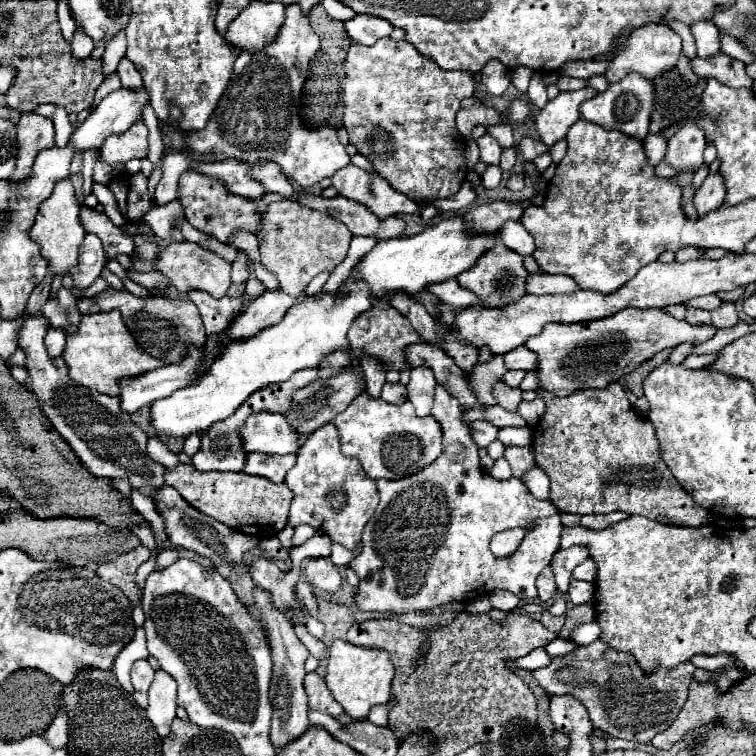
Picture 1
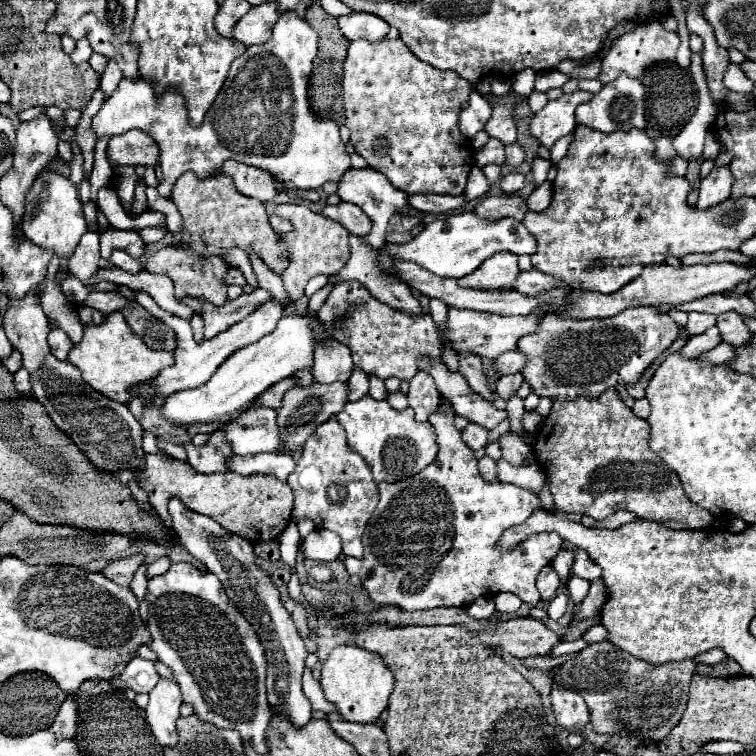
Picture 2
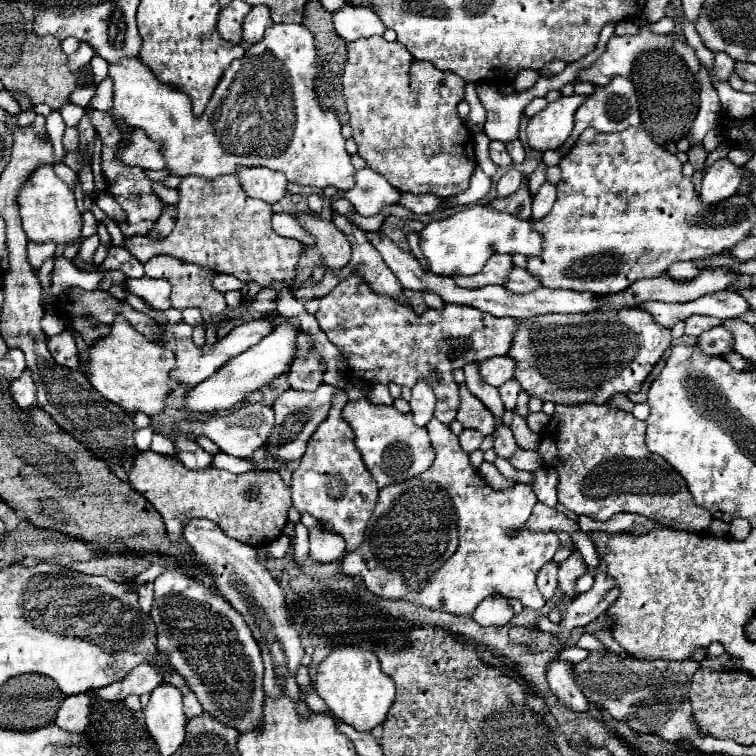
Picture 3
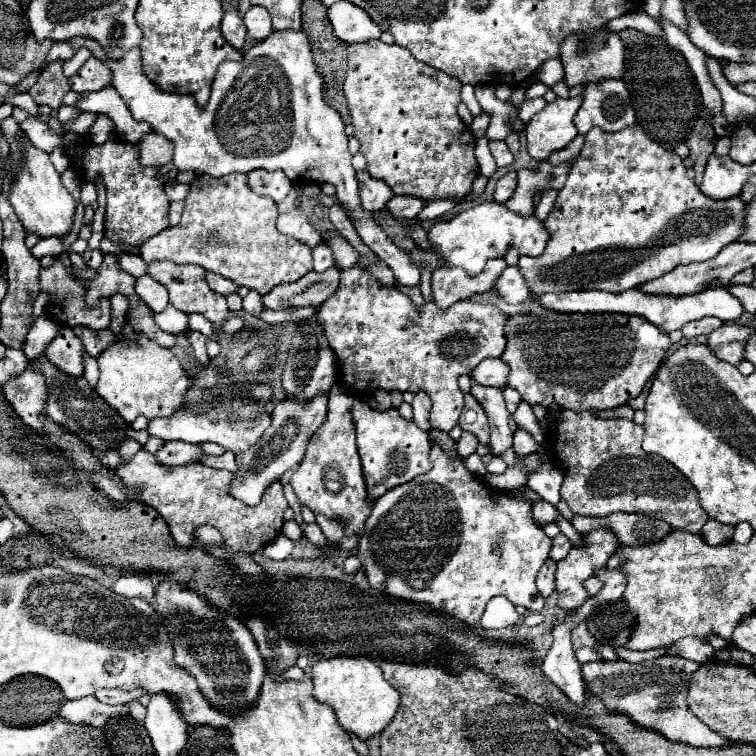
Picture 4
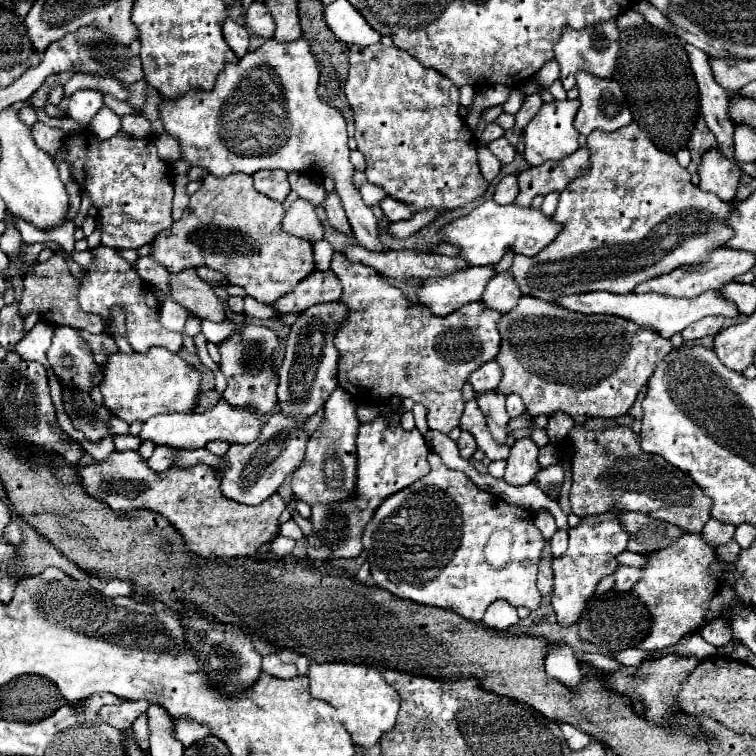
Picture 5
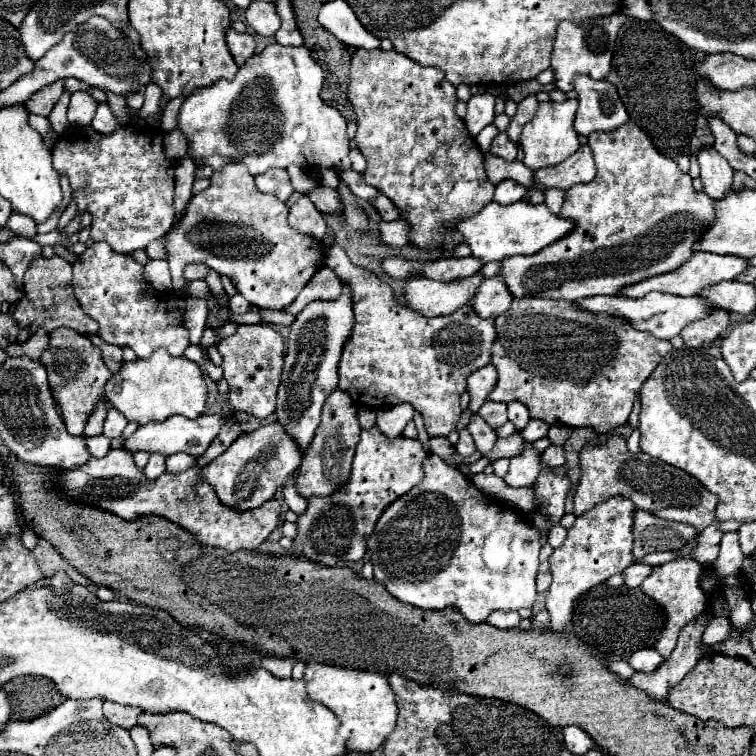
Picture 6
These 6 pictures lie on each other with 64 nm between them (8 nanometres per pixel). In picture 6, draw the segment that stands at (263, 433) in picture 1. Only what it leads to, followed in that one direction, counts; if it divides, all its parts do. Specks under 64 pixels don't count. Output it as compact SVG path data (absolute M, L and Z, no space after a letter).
M224 402L222 404L222 412L220 414L204 414L204 416L198 416L194 420L190 418L184 418L184 416L170 416L168 420L162 420L162 422L148 422L144 426L140 426L128 440L126 440L126 450L130 452L138 452L138 450L146 450L146 452L160 452L164 456L170 456L174 452L186 452L186 454L192 454L192 456L202 456L208 448L208 444L218 436L220 428L226 426L226 424L236 424L236 426L242 426L234 414L230 412L230 404Z

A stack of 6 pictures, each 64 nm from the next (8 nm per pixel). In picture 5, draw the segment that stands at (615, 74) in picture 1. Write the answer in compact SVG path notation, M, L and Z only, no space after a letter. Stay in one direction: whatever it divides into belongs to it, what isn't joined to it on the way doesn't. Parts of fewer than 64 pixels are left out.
M614 20L600 22L590 28L574 30L574 28L564 28L560 42L554 46L554 58L560 64L560 80L566 90L574 88L576 84L576 74L578 72L588 72L598 78L612 78L616 72L616 62L618 62L618 28Z

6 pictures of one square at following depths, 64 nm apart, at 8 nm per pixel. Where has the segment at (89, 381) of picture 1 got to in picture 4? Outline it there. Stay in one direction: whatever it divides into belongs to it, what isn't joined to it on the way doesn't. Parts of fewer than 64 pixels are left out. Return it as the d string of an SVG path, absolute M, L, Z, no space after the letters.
M128 322L122 326L122 338L116 338L116 342L98 356L98 368L100 378L96 392L112 404L128 424L140 414L146 418L170 416L182 404L182 396L192 384L192 378L186 376L180 360L170 348L162 348L144 334L134 332Z

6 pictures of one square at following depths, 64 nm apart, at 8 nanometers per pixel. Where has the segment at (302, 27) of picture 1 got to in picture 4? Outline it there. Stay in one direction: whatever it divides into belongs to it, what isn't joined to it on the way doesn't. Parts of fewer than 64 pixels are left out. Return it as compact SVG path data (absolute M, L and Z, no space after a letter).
M274 30L268 38L254 44L248 52L244 52L244 60L240 62L224 62L218 68L210 100L204 108L198 108L192 96L188 94L172 94L160 90L146 74L142 66L140 50L134 48L122 60L108 62L112 72L112 84L116 92L122 96L124 104L128 106L132 118L136 122L148 122L152 132L166 136L174 144L172 162L178 172L194 172L194 174L210 174L210 176L226 176L232 172L250 172L258 168L266 170L284 170L292 182L310 182L310 184L332 184L336 188L336 196L342 204L346 204L354 212L354 226L364 240L364 244L380 256L390 270L394 272L396 280L402 286L418 286L420 284L420 270L410 260L410 254L398 248L384 230L372 220L372 214L360 212L360 204L356 200L356 170L352 168L350 160L352 154L348 152L348 138L344 134L344 122L340 114L328 106L322 98L322 78L316 70L312 60L310 40L304 30Z

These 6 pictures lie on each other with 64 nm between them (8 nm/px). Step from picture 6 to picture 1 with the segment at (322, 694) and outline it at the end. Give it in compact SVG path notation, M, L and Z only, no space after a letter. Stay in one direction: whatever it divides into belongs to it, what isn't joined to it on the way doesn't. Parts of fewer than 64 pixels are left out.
M334 640L332 648L330 648L330 656L328 656L326 684L328 684L328 690L332 692L334 700L342 704L344 712L350 718L362 720L368 716L368 710L374 704L386 704L390 700L392 676L394 676L394 666L392 666L386 650L354 646L346 640Z

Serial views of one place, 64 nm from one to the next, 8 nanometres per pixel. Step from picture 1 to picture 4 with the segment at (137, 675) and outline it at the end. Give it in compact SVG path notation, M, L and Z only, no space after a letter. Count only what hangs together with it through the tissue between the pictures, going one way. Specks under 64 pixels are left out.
M110 688L110 690L98 690L96 692L96 698L100 702L106 702L108 705L126 705L133 699L141 697L145 694L144 688L134 688L134 690L126 692L124 690L118 690L118 688Z

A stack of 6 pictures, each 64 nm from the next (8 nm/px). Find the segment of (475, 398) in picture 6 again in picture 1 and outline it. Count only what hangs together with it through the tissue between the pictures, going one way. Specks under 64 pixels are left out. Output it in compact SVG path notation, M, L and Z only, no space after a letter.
M518 346L504 354L504 362L510 370L534 370L538 364L536 352L530 352L526 346Z

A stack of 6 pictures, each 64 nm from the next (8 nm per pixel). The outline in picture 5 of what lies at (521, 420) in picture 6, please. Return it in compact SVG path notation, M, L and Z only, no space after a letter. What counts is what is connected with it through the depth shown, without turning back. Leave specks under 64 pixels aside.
M510 394L510 396L506 396L506 408L508 408L508 414L514 418L514 416L520 416L526 408L524 408L524 404L522 404L522 400L520 400L520 396L516 396L516 394Z

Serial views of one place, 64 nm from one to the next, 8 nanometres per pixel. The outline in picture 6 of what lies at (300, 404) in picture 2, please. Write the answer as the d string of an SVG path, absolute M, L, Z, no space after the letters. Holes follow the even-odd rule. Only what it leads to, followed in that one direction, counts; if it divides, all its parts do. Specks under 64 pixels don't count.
M274 420L234 440L234 444L224 454L220 454L202 470L202 478L214 486L218 498L224 504L238 510L252 510L270 500L274 492L284 486L284 480L288 480L288 476L296 472L300 462L302 462L300 446L284 430L284 426L278 420ZM236 478L238 478L238 488L236 488Z

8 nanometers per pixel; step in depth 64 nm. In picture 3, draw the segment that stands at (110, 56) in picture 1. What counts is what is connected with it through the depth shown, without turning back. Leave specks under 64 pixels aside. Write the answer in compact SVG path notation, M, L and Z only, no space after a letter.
M104 78L98 88L96 88L96 94L94 98L90 100L90 106L94 106L96 110L102 110L106 112L110 106L112 106L112 92L114 92L114 82L108 78Z

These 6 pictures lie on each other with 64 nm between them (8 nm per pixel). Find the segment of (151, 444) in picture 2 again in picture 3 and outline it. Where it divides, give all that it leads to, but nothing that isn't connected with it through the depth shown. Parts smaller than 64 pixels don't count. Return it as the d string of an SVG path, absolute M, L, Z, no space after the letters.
M142 428L142 430L136 430L134 433L134 441L138 450L150 450L150 440L152 440L154 432L150 428Z

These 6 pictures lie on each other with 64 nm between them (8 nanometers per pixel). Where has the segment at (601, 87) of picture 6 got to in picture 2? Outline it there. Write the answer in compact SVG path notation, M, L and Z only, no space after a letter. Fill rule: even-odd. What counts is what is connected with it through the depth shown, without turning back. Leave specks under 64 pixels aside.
M620 76L618 80L606 84L602 92L594 94L590 102L584 102L576 108L576 122L592 126L600 132L616 132L616 130L630 130L630 128L646 128L646 86L630 76ZM573 134L562 137L559 139L554 146L551 148L551 161L556 164L568 153L570 142L573 140Z

